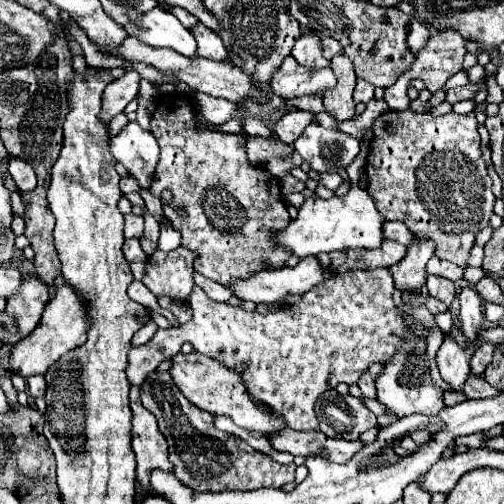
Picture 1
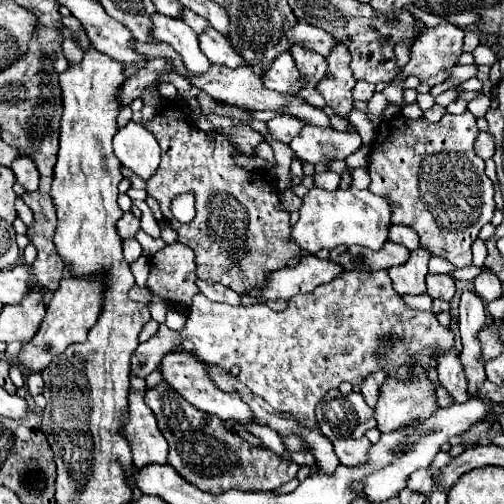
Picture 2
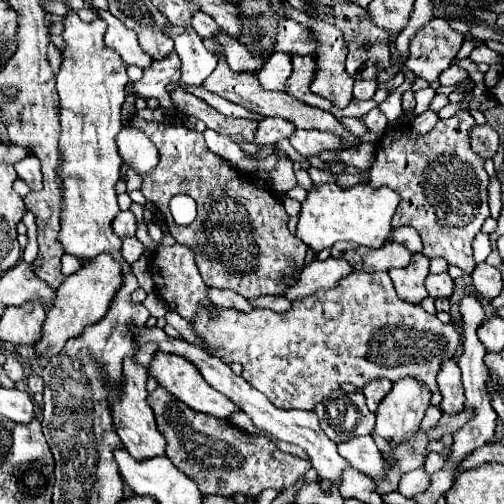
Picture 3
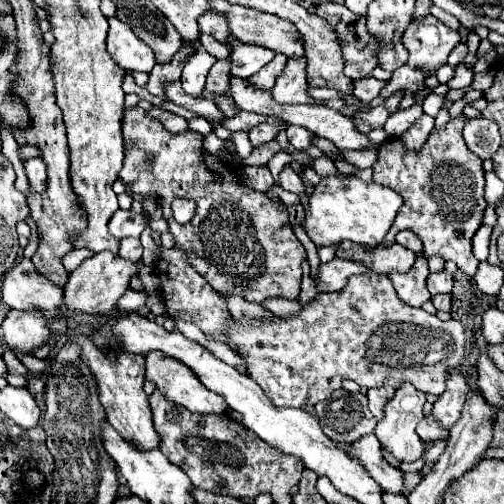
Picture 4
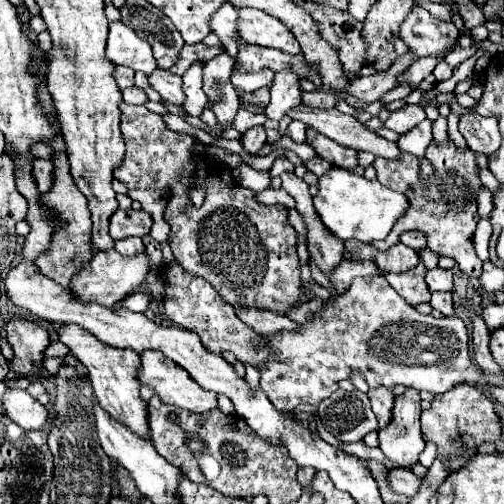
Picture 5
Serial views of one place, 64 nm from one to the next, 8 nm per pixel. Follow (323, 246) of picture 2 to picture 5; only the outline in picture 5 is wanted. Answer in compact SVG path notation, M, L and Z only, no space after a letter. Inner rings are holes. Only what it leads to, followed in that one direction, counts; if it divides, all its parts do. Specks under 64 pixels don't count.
M332 168L324 176L320 176L318 194L312 200L318 218L322 220L322 224L328 228L332 236L340 240L354 238L368 244L374 240L384 240L392 230L394 222L408 208L408 200L400 192L382 186L378 180L370 182L364 176L358 176L342 168Z

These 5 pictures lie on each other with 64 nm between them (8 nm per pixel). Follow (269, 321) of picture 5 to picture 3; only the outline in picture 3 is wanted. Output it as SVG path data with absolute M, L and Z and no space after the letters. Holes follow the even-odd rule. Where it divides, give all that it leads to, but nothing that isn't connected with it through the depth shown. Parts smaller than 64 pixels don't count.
M206 288L208 298L224 308L234 308L234 310L252 310L252 306L248 304L248 300L232 290L220 290L220 288Z

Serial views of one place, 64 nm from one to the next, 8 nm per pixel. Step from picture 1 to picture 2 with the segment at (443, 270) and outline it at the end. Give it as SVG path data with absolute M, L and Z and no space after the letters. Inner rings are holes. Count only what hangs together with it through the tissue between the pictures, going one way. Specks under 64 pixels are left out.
M432 256L430 258L430 264L428 264L428 270L432 272L432 274L448 274L448 276L452 276L452 272L456 270L448 260L442 260L442 258L438 258L438 256Z

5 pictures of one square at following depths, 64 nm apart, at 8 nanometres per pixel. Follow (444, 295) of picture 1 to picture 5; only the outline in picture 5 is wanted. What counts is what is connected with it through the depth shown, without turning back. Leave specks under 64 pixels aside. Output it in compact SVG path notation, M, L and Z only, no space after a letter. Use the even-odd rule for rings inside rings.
M442 268L428 270L426 284L428 284L430 292L446 292L446 290L452 290L452 270L442 270Z

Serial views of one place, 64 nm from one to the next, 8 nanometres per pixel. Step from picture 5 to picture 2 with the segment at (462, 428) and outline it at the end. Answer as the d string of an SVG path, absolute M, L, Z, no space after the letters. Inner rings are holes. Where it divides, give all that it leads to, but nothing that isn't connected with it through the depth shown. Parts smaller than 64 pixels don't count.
M450 348L448 352L440 352L438 356L438 378L440 384L450 392L454 402L464 402L464 386L466 386L466 376L464 376L464 366L460 364L460 354L456 348Z

